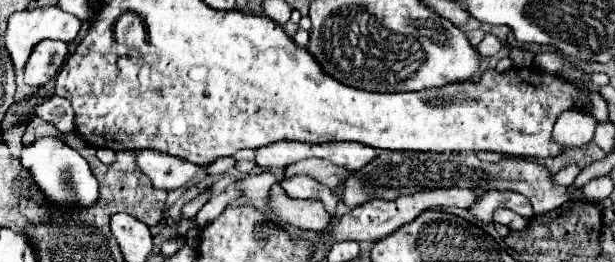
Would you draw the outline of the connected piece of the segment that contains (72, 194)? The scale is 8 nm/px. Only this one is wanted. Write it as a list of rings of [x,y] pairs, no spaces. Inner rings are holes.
[[[58,135],[38,137],[30,145],[22,145],[20,163],[32,175],[40,195],[54,209],[88,209],[98,201],[98,181],[92,175],[88,161],[78,153],[78,149],[66,145]]]

